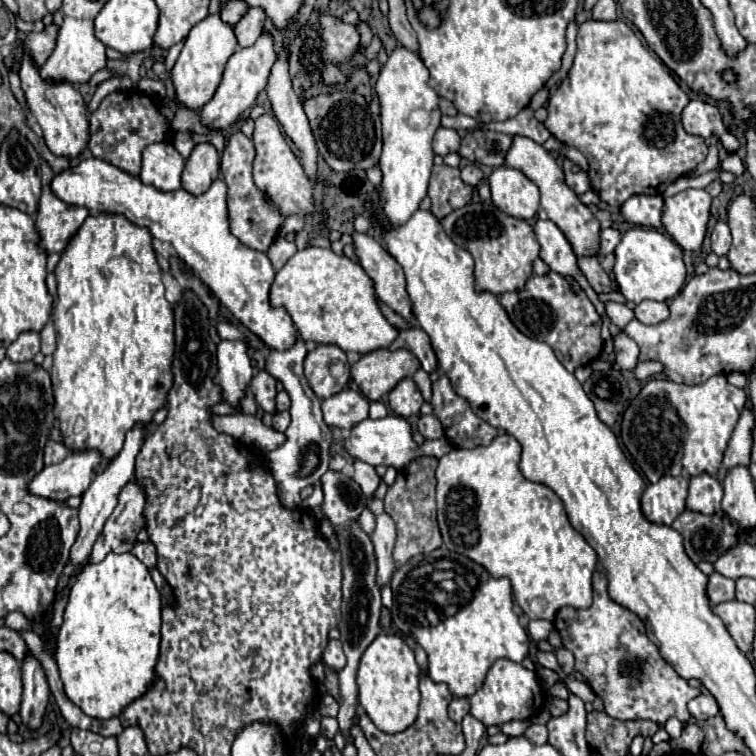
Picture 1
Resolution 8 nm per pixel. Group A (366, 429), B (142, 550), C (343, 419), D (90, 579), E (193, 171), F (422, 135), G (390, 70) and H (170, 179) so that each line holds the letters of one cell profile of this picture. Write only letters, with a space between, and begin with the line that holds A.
A
B
C
D
E
F G
H

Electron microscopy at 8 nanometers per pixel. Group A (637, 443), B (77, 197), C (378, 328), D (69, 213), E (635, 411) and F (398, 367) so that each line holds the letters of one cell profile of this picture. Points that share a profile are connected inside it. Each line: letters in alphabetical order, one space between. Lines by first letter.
A E
B
C
D
F

